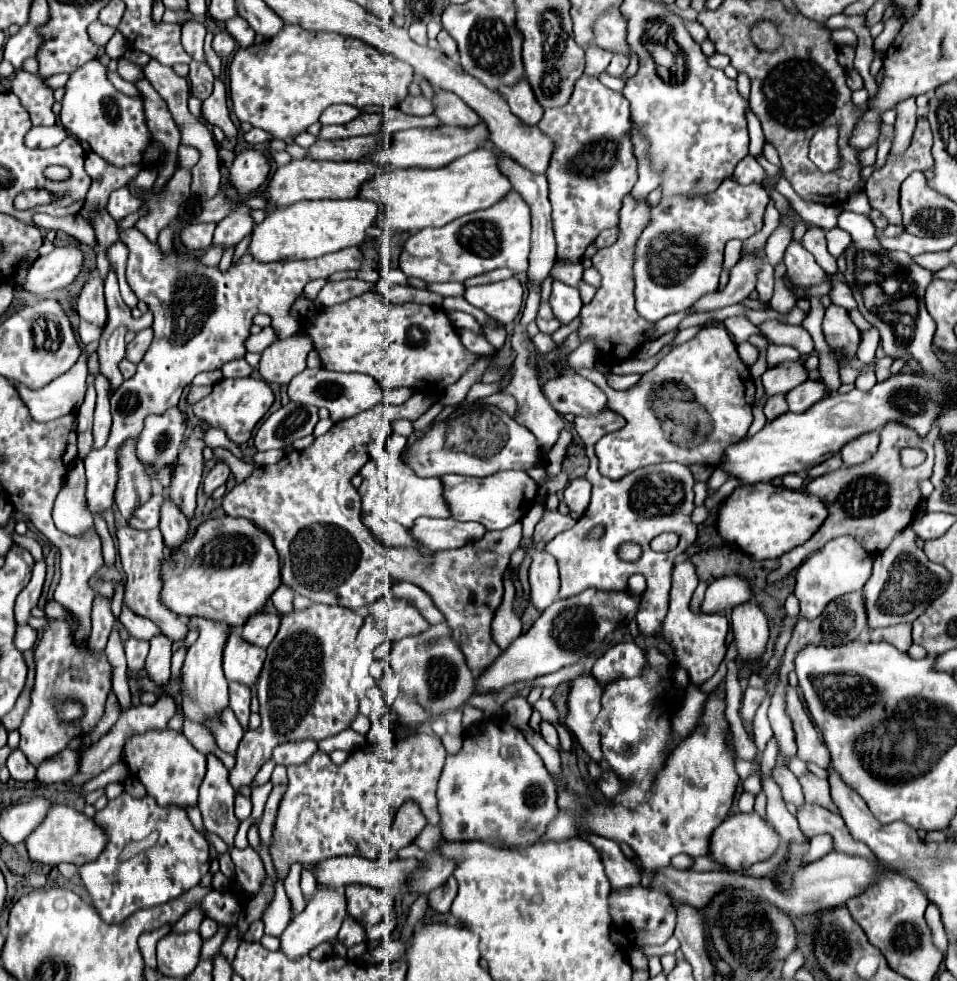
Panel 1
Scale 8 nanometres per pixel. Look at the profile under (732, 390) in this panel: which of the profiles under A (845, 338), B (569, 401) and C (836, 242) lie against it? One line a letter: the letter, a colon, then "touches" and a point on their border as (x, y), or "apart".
A: apart
B: touches (595, 385)
C: apart

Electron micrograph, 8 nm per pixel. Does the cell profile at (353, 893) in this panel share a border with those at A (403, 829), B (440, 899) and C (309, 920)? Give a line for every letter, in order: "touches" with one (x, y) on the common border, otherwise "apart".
A: apart
B: apart
C: touches (346, 902)

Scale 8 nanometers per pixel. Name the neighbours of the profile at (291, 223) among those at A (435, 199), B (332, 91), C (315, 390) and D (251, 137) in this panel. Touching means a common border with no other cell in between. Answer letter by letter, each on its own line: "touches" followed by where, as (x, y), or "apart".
A: touches (376, 206)
B: apart
C: apart
D: apart

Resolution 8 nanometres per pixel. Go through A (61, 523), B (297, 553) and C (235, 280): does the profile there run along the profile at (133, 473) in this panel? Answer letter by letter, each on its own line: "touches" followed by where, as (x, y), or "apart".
A: apart
B: apart
C: touches (116, 468)

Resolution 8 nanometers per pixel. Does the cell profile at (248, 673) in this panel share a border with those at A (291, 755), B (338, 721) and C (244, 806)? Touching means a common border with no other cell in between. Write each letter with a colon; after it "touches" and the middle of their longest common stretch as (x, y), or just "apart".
A: apart
B: touches (261, 668)
C: apart

